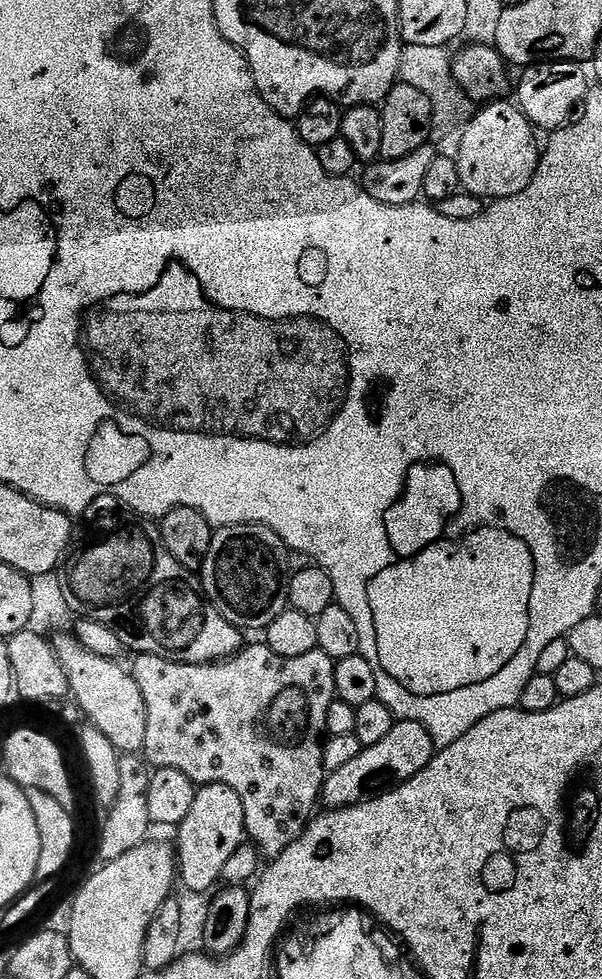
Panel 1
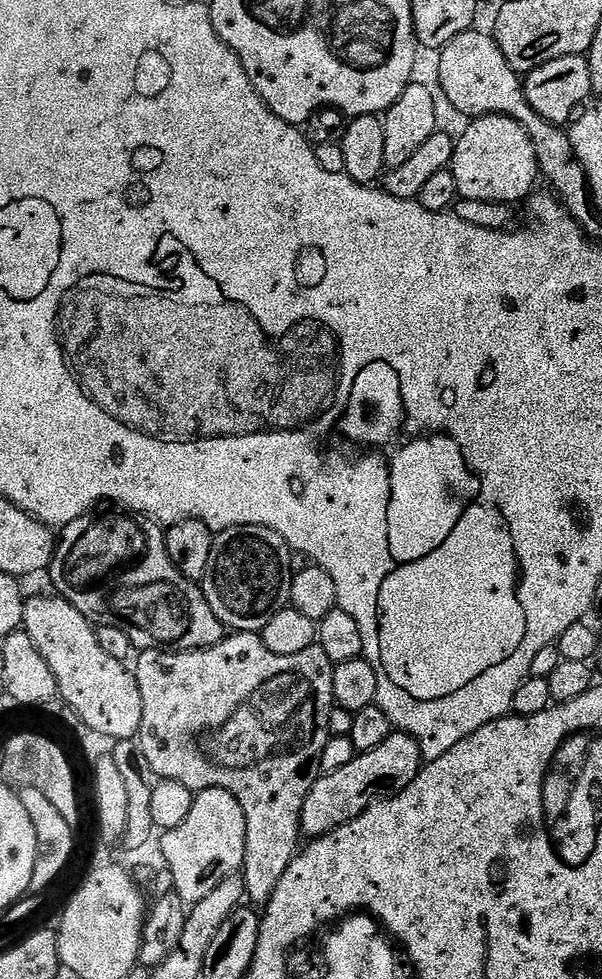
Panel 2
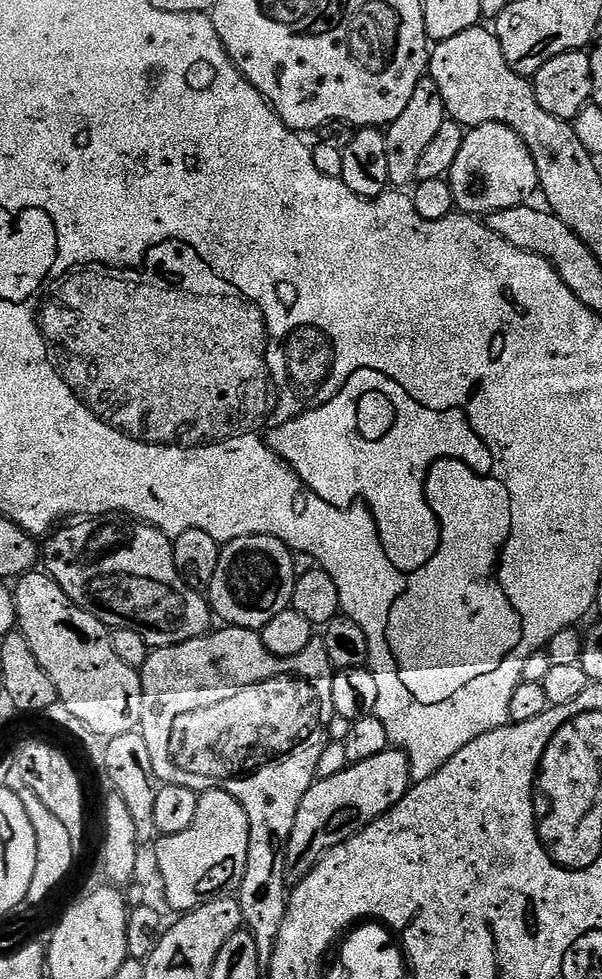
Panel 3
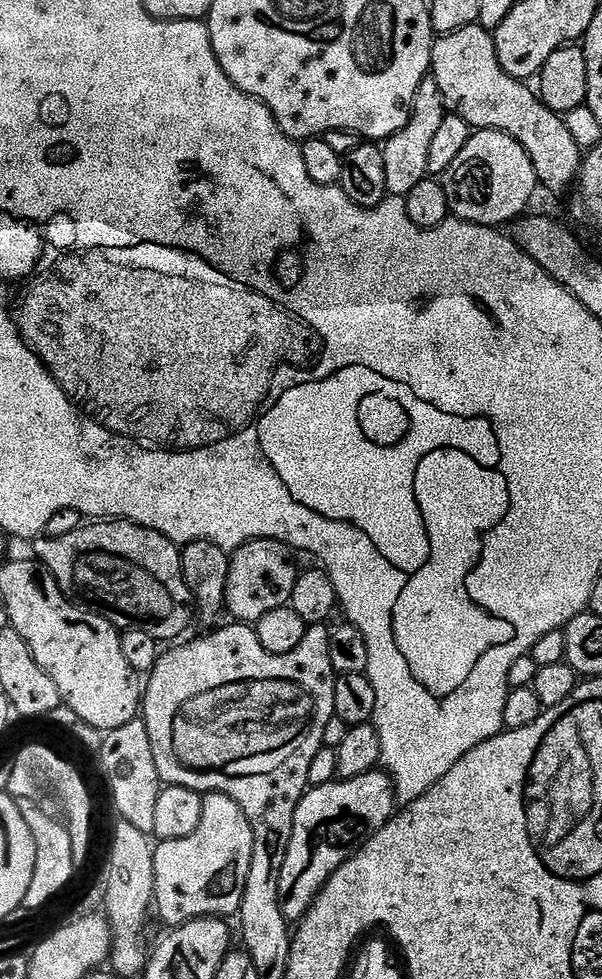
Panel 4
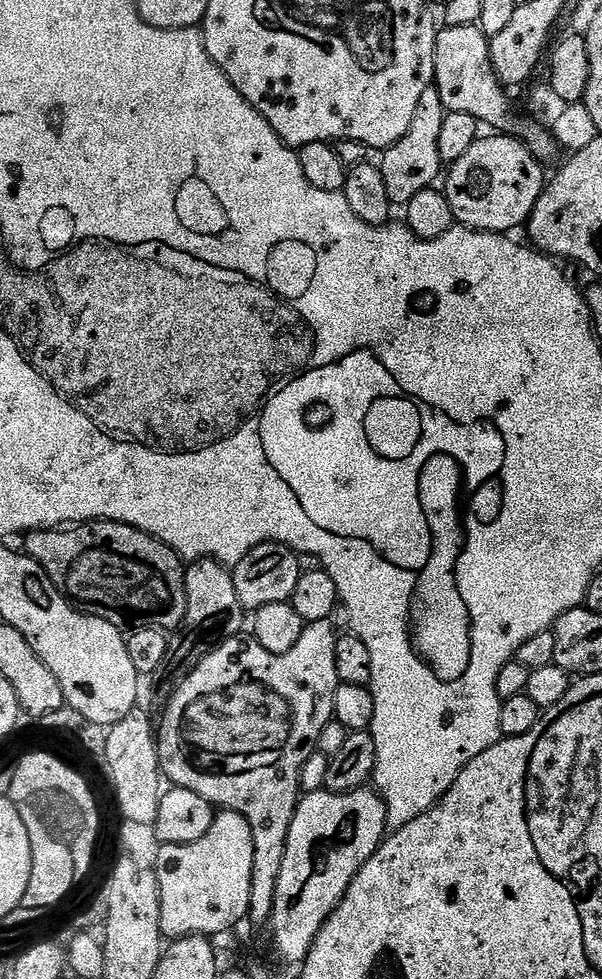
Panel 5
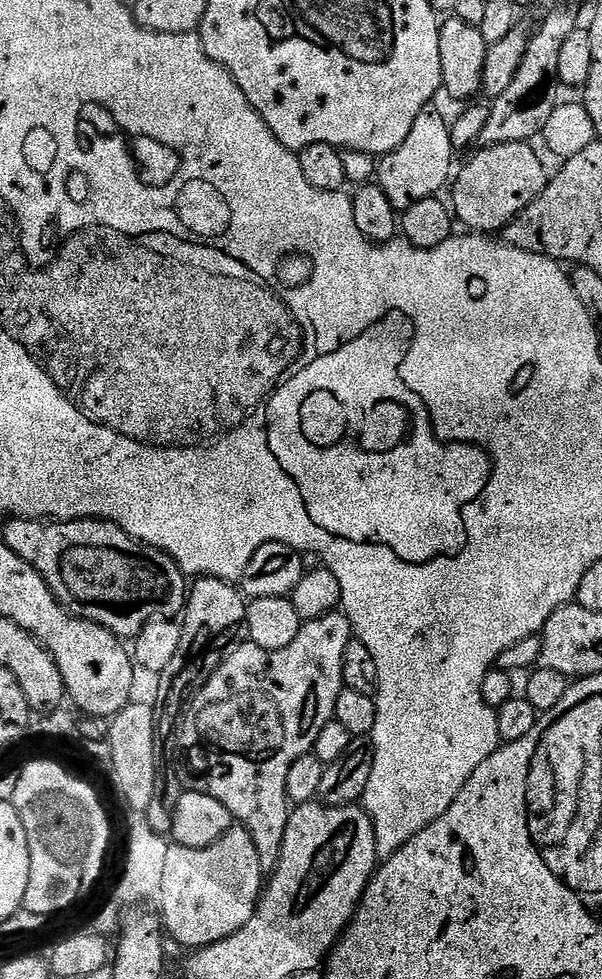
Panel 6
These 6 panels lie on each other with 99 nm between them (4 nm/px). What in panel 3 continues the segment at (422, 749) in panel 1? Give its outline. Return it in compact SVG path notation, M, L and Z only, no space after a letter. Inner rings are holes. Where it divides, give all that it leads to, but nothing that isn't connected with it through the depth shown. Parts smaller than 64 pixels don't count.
M391 746L375 758L366 758L366 762L349 764L342 774L334 774L334 778L317 780L306 790L306 798L298 806L298 818L294 818L294 834L290 834L286 854L288 880L306 878L331 848L345 844L351 836L357 836L370 822L402 802L413 783L408 755Z

